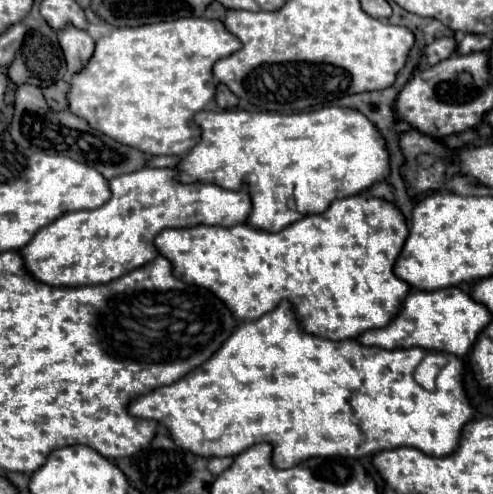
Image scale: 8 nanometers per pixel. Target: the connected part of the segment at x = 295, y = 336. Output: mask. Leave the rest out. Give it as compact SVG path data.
M282 301L260 319L242 321L206 363L176 383L132 399L128 413L164 425L178 447L200 457L234 457L262 441L274 441L274 455L290 461L290 467L310 457L340 455L358 459L394 447L416 447L426 455L448 455L456 447L460 427L472 419L472 407L462 387L464 363L448 355L446 367L436 377L436 393L430 393L414 381L414 367L422 359L424 349L420 347L386 351L360 345L354 339L330 341L308 335L300 331L290 303Z

